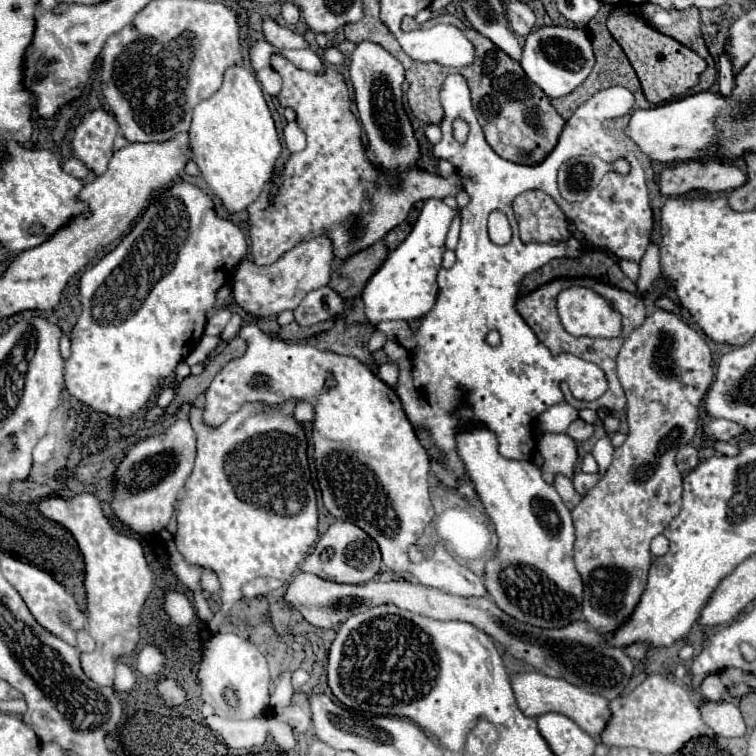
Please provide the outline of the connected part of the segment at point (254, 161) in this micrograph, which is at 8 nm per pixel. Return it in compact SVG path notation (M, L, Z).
M230 66L220 90L194 108L188 136L202 178L230 212L242 212L258 198L264 184L270 182L282 150L262 88L242 66Z

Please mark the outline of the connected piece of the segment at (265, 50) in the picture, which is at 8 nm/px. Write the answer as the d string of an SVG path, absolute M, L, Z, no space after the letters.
M258 40L254 42L254 46L248 48L248 56L250 56L250 62L252 62L252 68L254 70L262 70L268 66L268 58L270 54L276 54L278 50L274 46L270 46L268 42L264 40Z

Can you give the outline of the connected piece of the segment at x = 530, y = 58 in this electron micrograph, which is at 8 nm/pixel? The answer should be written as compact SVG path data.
M542 26L526 36L520 66L524 68L526 76L546 92L548 98L558 98L570 94L588 78L594 66L594 52L582 28Z

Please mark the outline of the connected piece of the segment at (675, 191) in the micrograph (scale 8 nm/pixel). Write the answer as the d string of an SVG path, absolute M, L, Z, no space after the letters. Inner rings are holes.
M684 162L666 168L660 176L660 192L664 196L684 196L688 192L706 190L710 194L726 192L742 186L746 174L734 164L722 162Z

